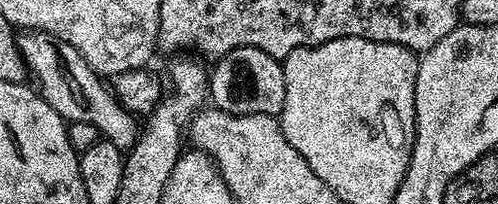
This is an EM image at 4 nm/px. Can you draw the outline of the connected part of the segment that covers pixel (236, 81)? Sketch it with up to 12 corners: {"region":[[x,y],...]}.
{"region":[[245,46],[214,61],[209,100],[234,116],[278,117],[285,74]]}

